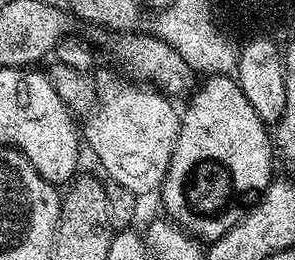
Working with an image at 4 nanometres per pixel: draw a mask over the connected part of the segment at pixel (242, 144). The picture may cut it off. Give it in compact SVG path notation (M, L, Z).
M209 77L205 86L189 101L181 113L181 130L171 155L165 182L161 184L159 198L165 204L164 216L176 221L187 233L205 243L217 241L235 223L244 219L246 213L257 204L262 193L274 180L273 157L275 149L271 144L271 133L266 122L255 115L255 107L243 95L236 80L229 77Z

